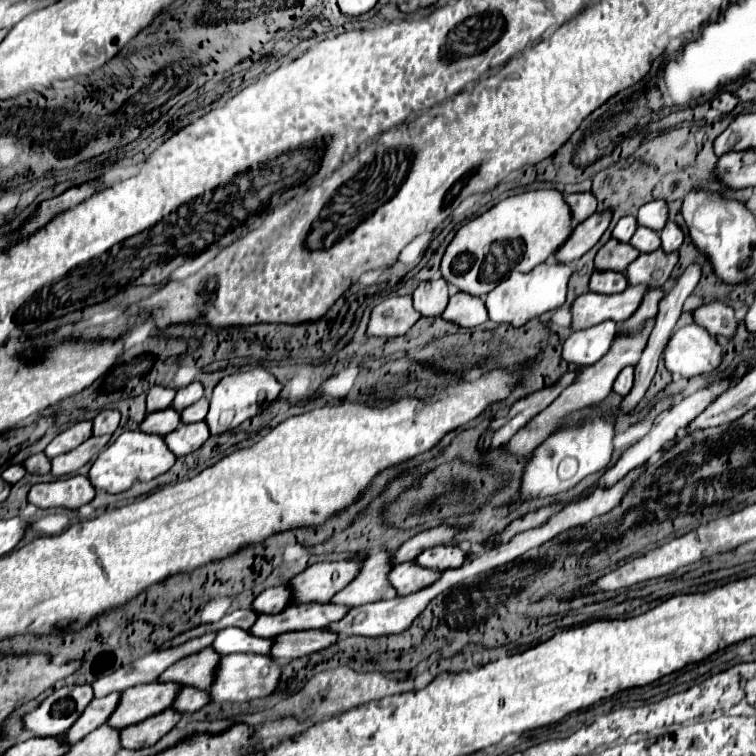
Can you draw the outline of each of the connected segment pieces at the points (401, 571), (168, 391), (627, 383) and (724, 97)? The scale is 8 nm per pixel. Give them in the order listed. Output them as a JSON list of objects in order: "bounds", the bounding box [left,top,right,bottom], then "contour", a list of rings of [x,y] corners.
[{"bounds":[389,560,441,596],"contour":[[[411,560],[411,562],[397,564],[391,570],[389,580],[395,586],[395,590],[397,590],[399,596],[407,596],[407,594],[413,594],[415,590],[421,590],[421,588],[433,584],[439,576],[441,576],[439,570],[421,568],[415,560]]]},{"bounds":[147,386,175,412],"contour":[[[153,386],[147,394],[147,412],[157,412],[163,408],[169,408],[175,398],[173,388],[163,388],[163,386]]]},{"bounds":[613,366,633,396],"contour":[[[627,366],[627,368],[619,374],[619,378],[615,380],[613,392],[615,392],[615,394],[621,394],[621,396],[627,396],[629,390],[631,390],[631,386],[633,386],[633,368]]]},{"bounds":[717,92,737,114],"contour":[[[721,92],[721,94],[717,94],[717,98],[719,98],[719,108],[723,114],[729,114],[737,104],[737,98],[729,92]]]}]

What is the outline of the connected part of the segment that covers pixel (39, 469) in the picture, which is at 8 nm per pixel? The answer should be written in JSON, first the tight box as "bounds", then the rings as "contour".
{"bounds":[23,452,51,474],"contour":[[[41,452],[41,454],[29,456],[23,466],[27,468],[29,474],[49,474],[49,470],[51,470],[51,460],[47,460],[45,454]]]}

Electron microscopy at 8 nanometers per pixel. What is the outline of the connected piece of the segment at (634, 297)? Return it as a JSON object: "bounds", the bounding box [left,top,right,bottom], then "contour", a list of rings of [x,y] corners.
{"bounds":[571,286,649,330],"contour":[[[629,286],[625,292],[611,294],[611,296],[599,296],[595,292],[585,292],[573,302],[571,328],[583,330],[583,328],[601,324],[605,320],[625,322],[639,308],[639,302],[643,300],[643,294],[647,290],[649,286]]]}

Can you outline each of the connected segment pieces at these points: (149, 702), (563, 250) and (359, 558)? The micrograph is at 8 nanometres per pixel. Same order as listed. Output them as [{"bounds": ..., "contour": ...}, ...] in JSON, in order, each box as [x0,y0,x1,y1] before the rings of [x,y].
[{"bounds":[109,682,181,728],"contour":[[[153,682],[143,686],[133,686],[121,694],[117,710],[111,714],[109,724],[115,728],[127,728],[139,724],[149,716],[155,716],[175,702],[181,686],[177,682]]]},{"bounds":[555,210,611,262],"contour":[[[605,210],[605,212],[595,212],[591,214],[587,220],[583,220],[575,230],[573,234],[569,236],[569,240],[559,248],[559,252],[555,254],[555,258],[559,262],[575,262],[579,260],[583,254],[587,254],[597,242],[599,238],[603,236],[603,232],[607,230],[611,222],[611,212]]]},{"bounds":[289,554,367,604],"contour":[[[357,554],[339,562],[317,562],[297,574],[289,584],[293,586],[295,604],[329,602],[343,590],[361,570],[367,554]]]}]

